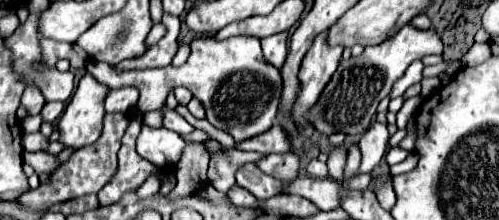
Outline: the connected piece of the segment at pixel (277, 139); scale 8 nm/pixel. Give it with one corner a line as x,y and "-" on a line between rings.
274,123
272,129
268,129
268,133
260,133
256,137
248,139
248,141
238,141
234,147
240,149
240,151
258,151
258,153
266,155
266,153
284,153
284,151
288,151
290,141
288,141
284,129
278,123

